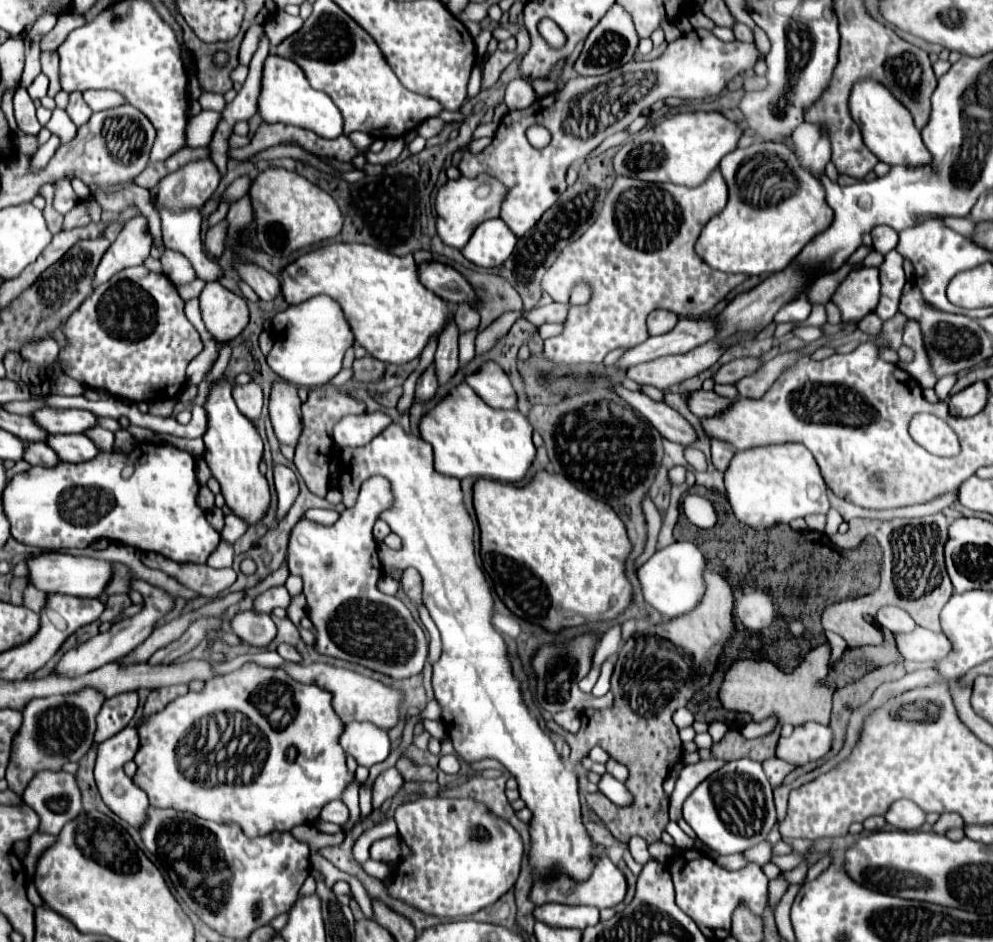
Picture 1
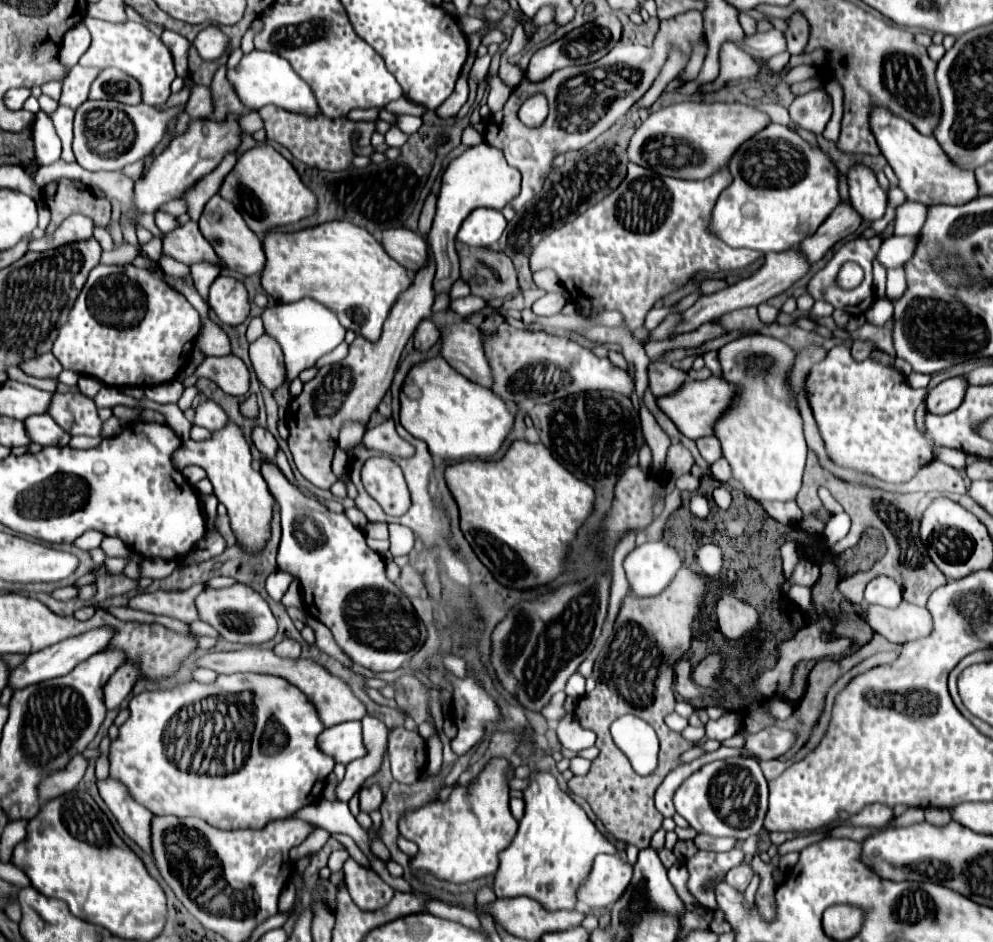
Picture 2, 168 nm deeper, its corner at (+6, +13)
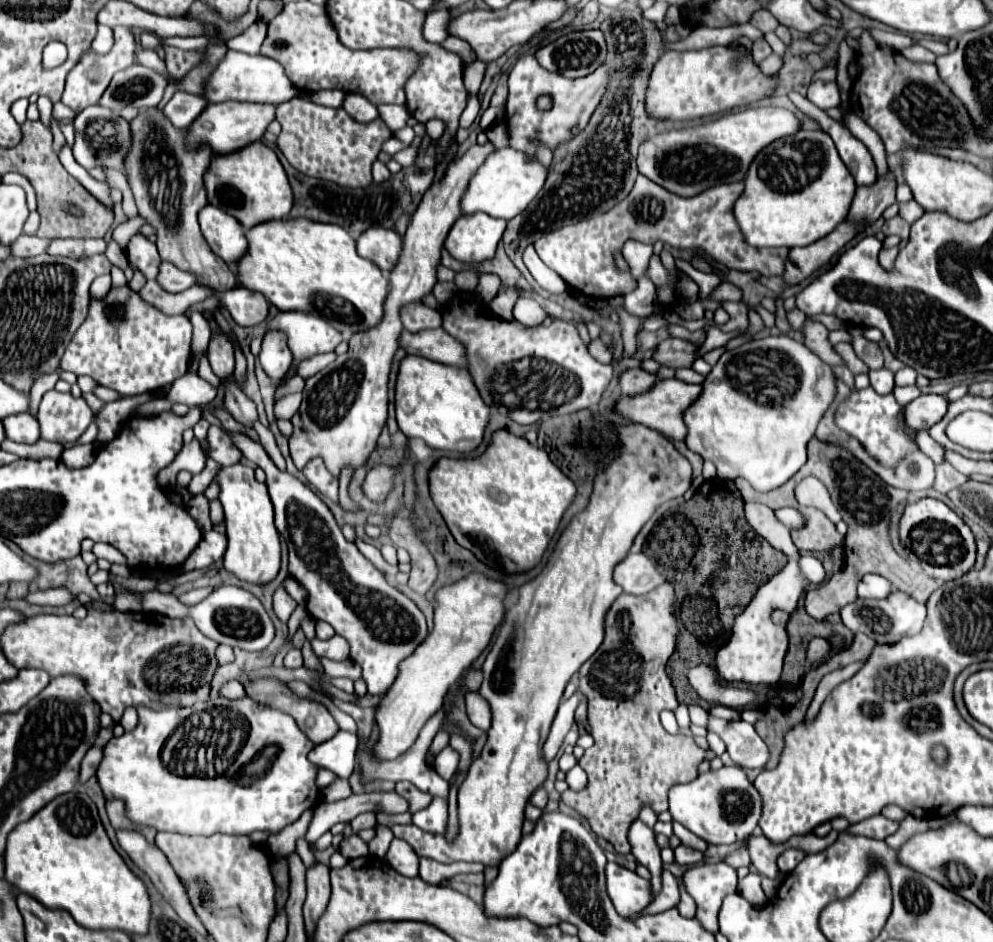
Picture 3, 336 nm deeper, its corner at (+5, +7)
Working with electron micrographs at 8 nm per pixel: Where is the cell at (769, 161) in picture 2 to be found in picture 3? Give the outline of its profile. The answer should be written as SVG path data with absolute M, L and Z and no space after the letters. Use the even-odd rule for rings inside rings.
M800 130L796 134L778 138L760 150L754 162L748 168L744 178L744 192L734 204L734 218L740 226L740 232L746 244L754 248L770 248L770 246L808 246L824 236L828 236L840 222L844 222L856 184L840 154L832 142L832 138L822 130Z

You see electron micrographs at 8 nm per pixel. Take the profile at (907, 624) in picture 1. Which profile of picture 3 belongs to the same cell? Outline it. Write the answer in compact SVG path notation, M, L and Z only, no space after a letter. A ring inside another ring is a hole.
M868 574L868 576L864 576L862 584L858 584L858 596L860 598L882 600L882 598L888 598L888 594L892 594L892 592L894 592L892 584L878 574Z

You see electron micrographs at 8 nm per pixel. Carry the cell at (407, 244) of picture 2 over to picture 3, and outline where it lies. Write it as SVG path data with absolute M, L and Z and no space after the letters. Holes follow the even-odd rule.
M374 228L358 238L358 254L370 258L384 272L392 270L402 254L402 236L394 230Z

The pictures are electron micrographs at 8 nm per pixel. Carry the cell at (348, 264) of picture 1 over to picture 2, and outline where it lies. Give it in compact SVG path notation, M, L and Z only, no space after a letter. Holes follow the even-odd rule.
M345 220L325 222L299 232L267 232L263 238L263 252L267 258L261 272L261 286L265 294L273 296L277 302L295 302L305 296L313 298L325 304L347 330L353 330L371 342L379 338L383 322L387 320L397 296L411 284L411 274L397 264L369 232Z

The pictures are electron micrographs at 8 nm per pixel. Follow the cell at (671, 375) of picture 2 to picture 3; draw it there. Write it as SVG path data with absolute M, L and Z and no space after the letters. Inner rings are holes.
M630 368L620 374L620 392L624 396L638 396L648 392L656 384L656 374L642 368Z

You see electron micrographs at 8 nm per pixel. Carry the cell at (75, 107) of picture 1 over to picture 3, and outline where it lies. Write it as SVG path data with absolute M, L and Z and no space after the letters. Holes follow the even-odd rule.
M117 26L113 28L115 43L110 54L106 56L94 56L90 50L82 56L82 60L74 66L74 70L70 70L68 78L66 78L66 90L62 96L62 102L66 106L70 106L74 112L82 112L86 106L92 106L98 102L98 98L102 96L102 92L106 90L106 86L110 84L112 76L128 66L132 66L134 62L134 52L136 52L136 40L134 40L134 32L130 26Z

